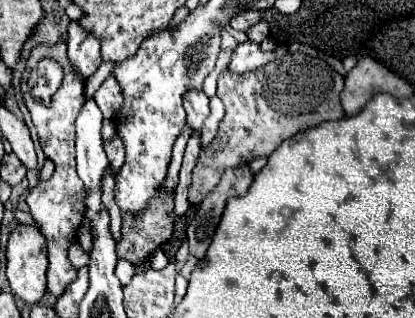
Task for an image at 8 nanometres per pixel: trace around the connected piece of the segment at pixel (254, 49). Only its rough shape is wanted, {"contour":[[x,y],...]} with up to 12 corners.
{"contour":[[256,42],[236,46],[228,72],[244,74],[280,60],[286,46],[262,52]]}

